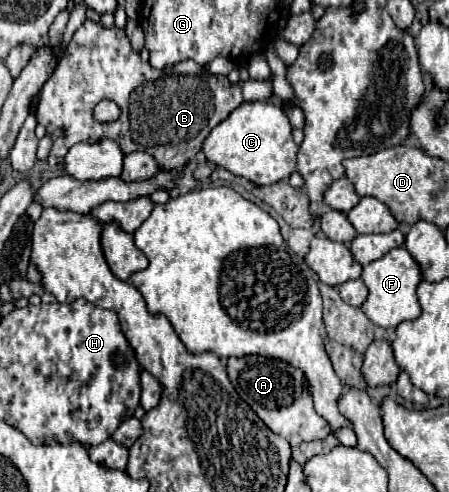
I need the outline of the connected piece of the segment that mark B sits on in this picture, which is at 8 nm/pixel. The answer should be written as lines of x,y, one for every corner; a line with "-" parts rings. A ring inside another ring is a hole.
86,20
72,36
68,52
38,94
38,124
42,124
48,134
60,126
66,130
66,136
54,140
48,164
62,164
68,150
78,142
112,138
126,154
142,150
152,154
160,168
176,170
182,168
192,154
196,156
210,130
244,102
242,82
230,84
226,76
214,76
208,68
194,64
194,60
184,60
176,64
176,68
168,68
166,86
144,86
156,80
162,82
162,78
162,70
154,70
148,62
142,62
124,30
-
100,100
114,100
120,106
122,114
116,122
100,124
92,118
92,108

